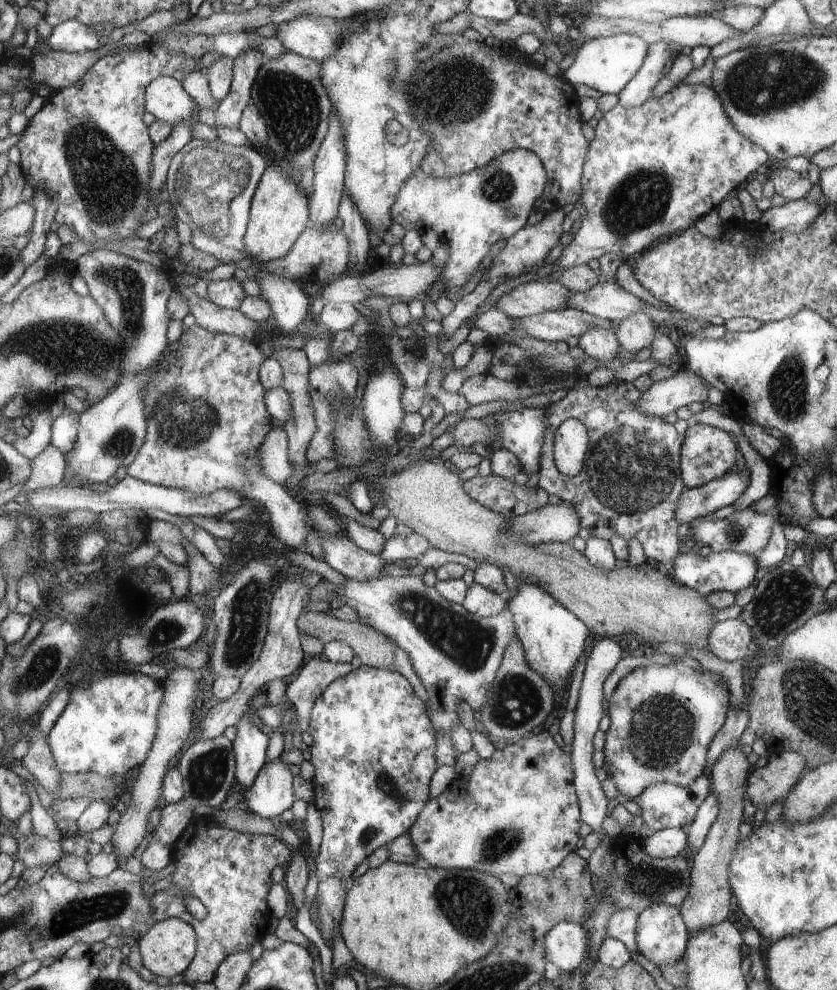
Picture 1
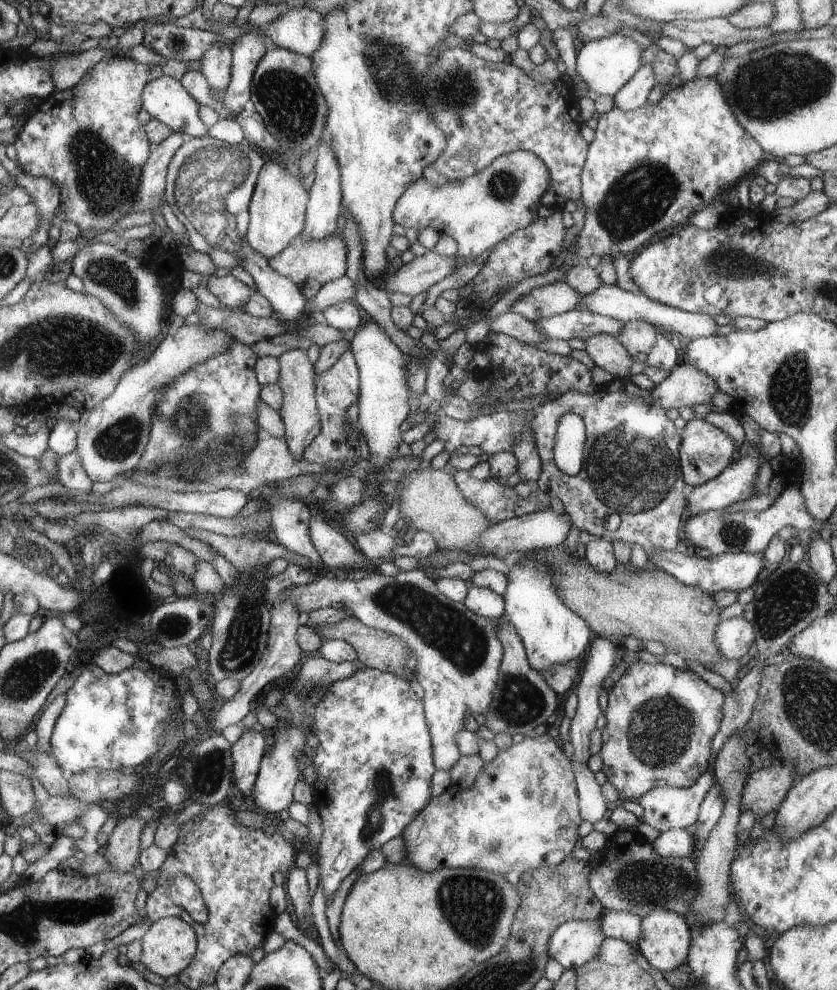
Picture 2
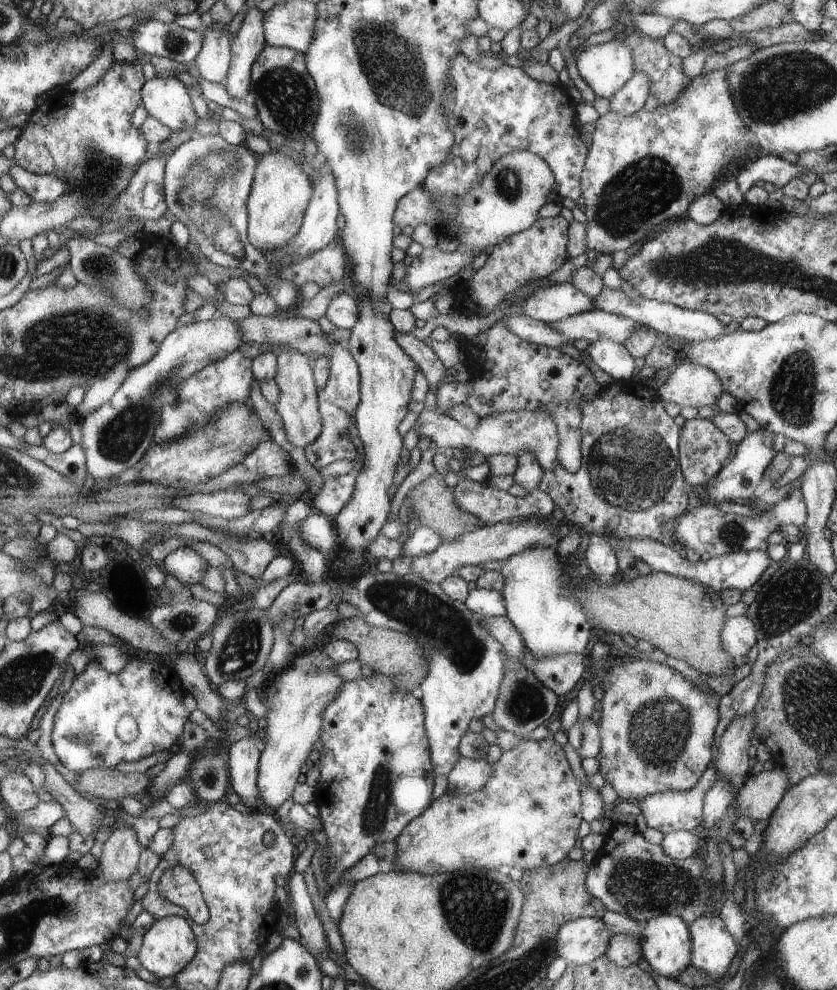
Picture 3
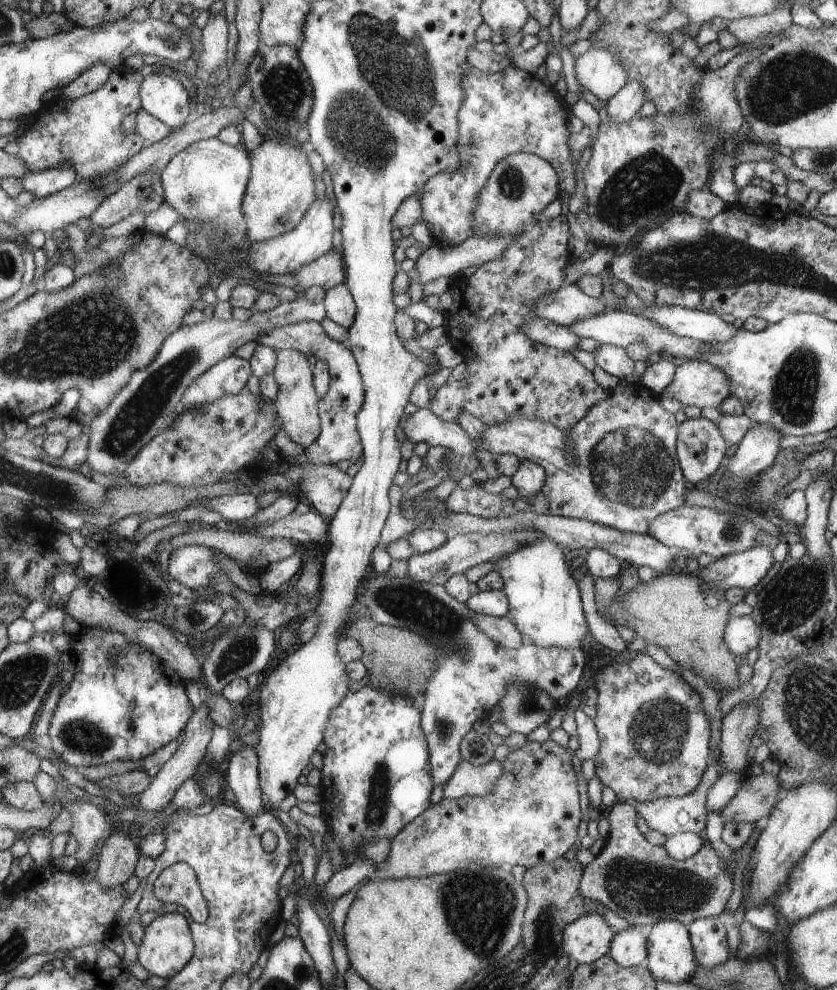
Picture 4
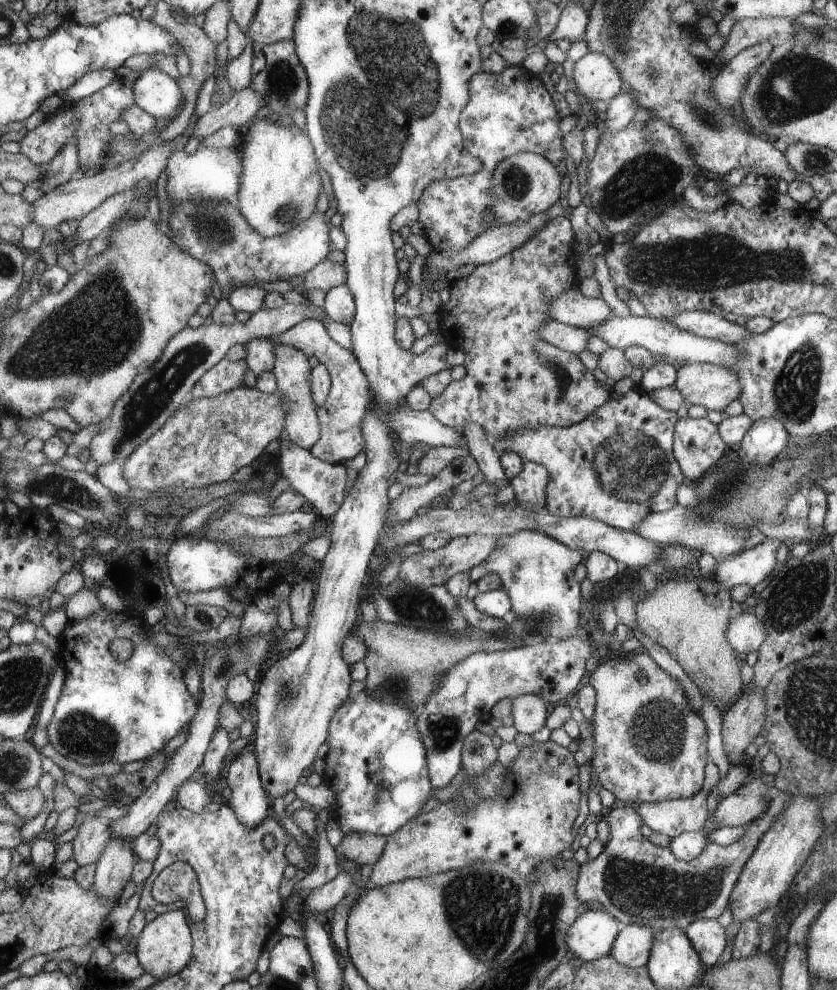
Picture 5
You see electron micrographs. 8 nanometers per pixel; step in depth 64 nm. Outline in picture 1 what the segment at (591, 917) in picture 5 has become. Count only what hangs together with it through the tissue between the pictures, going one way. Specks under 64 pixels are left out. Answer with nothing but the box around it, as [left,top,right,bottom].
[545,922,590,973]

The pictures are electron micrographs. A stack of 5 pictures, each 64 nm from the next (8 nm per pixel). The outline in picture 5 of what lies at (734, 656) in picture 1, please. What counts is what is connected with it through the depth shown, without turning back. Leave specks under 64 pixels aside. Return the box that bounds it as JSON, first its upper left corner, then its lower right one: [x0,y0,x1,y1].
[726,613,768,656]

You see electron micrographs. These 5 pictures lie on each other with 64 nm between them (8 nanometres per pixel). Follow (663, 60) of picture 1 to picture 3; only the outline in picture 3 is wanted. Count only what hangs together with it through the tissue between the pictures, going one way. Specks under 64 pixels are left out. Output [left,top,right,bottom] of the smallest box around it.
[610,73,650,116]

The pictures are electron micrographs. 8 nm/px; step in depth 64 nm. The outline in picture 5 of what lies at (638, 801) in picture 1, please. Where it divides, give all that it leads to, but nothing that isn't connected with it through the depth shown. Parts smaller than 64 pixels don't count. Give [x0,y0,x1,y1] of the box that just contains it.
[636,762,720,839]

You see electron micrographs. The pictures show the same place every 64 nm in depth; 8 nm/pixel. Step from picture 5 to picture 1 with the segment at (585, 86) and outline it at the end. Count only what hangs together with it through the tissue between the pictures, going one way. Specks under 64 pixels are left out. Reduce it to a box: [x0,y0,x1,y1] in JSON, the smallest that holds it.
[564,33,649,95]

